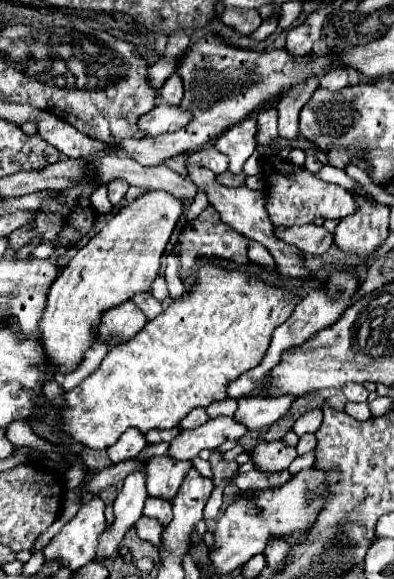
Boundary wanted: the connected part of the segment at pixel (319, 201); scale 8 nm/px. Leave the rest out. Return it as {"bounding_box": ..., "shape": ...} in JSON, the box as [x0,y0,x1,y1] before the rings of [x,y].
{"bounding_box":[262,153,356,225],"shape":[[[266,153],[262,163],[262,181],[266,195],[266,211],[274,225],[306,225],[316,219],[342,219],[356,211],[356,203],[352,195],[334,185],[322,181],[316,173],[306,169],[304,165],[294,165],[286,159],[280,159],[276,153]]]}

